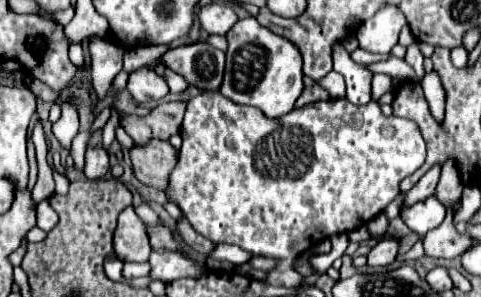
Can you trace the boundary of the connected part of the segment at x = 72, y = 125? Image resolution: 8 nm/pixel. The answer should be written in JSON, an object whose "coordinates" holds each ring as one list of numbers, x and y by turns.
{"coordinates":[[68,98,60,102,60,108,62,108,62,114,60,114,60,120,52,126,52,132,62,146,70,148,72,138,78,134,78,104,74,98]]}

